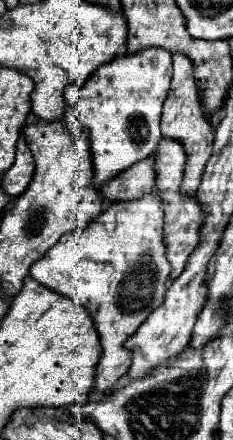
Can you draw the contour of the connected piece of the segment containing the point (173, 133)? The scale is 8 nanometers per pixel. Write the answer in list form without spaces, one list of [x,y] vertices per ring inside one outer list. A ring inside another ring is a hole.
[[[179,53],[173,55],[173,79],[171,79],[169,97],[163,105],[163,117],[161,117],[161,133],[165,137],[179,139],[185,145],[187,167],[185,167],[185,179],[183,179],[183,193],[187,195],[193,195],[199,187],[199,179],[203,177],[203,167],[209,161],[213,151],[213,135],[215,135],[211,121],[203,113],[203,103],[199,99],[193,67],[195,65],[191,65],[191,61],[187,61],[185,55],[179,55]]]

